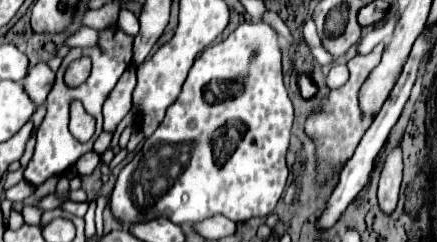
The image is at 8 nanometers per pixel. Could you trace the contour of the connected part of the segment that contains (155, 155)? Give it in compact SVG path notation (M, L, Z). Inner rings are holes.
M257 22L257 24L239 24L231 34L229 38L205 48L205 52L201 52L201 56L195 60L185 84L183 84L183 90L181 90L181 96L177 98L177 102L173 106L169 106L169 112L165 114L165 120L161 122L161 128L157 128L157 132L153 132L153 136L149 136L143 144L143 148L135 154L135 158L121 170L119 178L117 178L117 184L111 192L111 212L117 220L121 220L121 224L137 224L137 220L153 220L157 216L165 216L169 218L171 222L175 224L193 224L193 222L201 222L213 214L223 214L227 218L231 218L233 222L241 222L241 220L249 220L249 218L255 218L255 216L269 216L277 204L277 200L281 198L283 190L285 190L285 184L287 184L287 176L289 176L289 170L287 170L287 164L285 164L285 152L289 148L289 132L291 132L291 124L293 124L293 102L287 94L287 88L283 84L283 76L281 76L281 50L279 50L279 42L277 42L277 32L265 24L265 22ZM207 84L221 84L221 100L217 102L209 102L205 98L205 88ZM235 124L243 124L245 130L239 132L239 140L237 144L235 142L229 142L229 128L235 126Z

